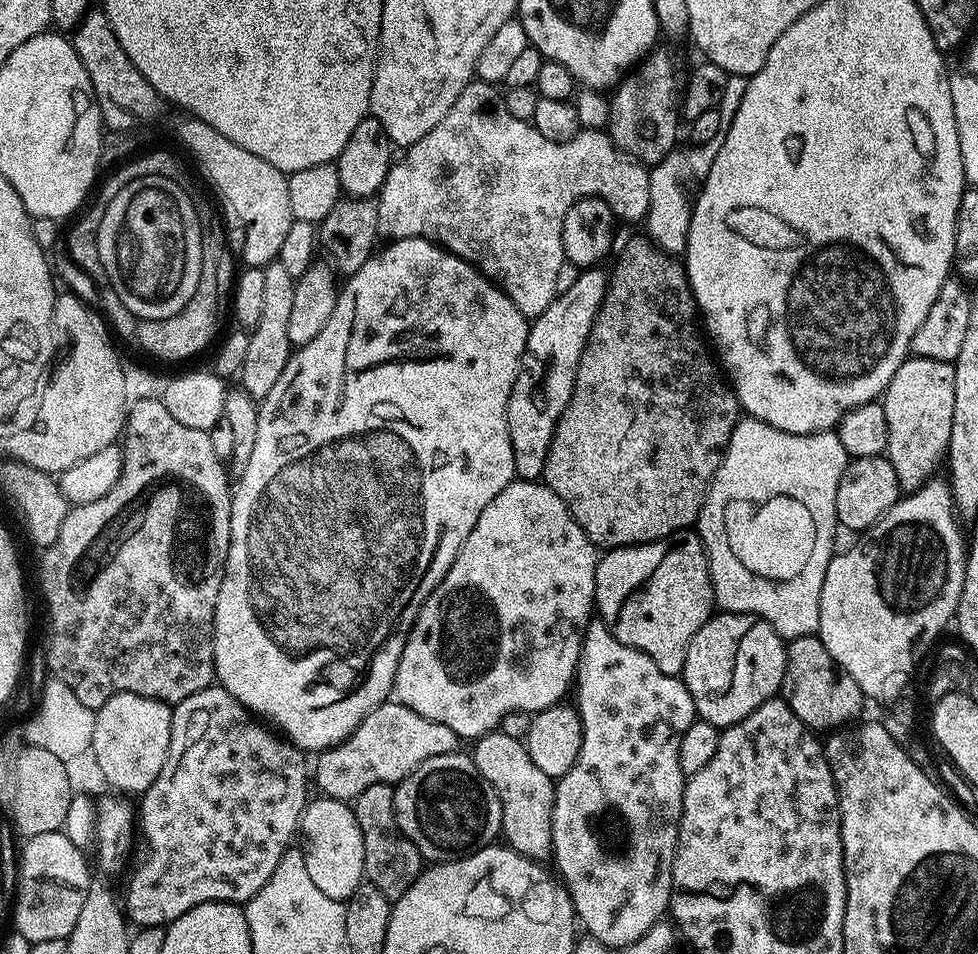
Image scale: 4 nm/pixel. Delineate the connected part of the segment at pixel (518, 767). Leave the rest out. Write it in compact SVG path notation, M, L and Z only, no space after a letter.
M493 730L486 735L479 737L476 744L470 748L472 761L476 763L476 769L486 778L486 782L498 794L500 805L502 806L502 836L511 847L523 853L529 858L544 858L552 851L552 803L556 797L553 777L542 774L538 766L530 758L527 747L521 741L510 738L510 734L499 730Z

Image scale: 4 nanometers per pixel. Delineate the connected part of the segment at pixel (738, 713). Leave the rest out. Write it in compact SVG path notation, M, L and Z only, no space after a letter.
M716 614L711 620L707 620L702 626L702 630L698 630L698 634L694 634L694 638L690 642L690 650L686 650L686 662L684 663L684 670L682 679L685 686L690 690L690 694L694 698L694 706L696 707L696 714L699 719L710 722L715 728L721 730L729 728L732 724L742 722L744 718L749 716L752 712L758 710L760 706L767 703L768 700L773 699L777 695L776 692L780 687L785 687L786 677L788 675L788 649L785 641L775 632L765 620L761 620L754 616L747 614Z

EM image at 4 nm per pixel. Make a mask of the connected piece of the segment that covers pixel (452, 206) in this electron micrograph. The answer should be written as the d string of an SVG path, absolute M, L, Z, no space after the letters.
M473 82L467 84L458 94L458 102L450 106L446 118L426 134L426 138L418 138L403 153L404 157L397 159L388 170L388 177L384 179L384 185L380 187L376 206L376 230L381 237L388 236L389 241L405 240L421 236L423 240L431 240L433 244L439 244L441 248L447 248L449 252L462 257L463 260L469 260L475 268L480 269L493 284L505 292L514 302L524 316L535 318L540 316L546 306L555 300L558 293L558 270L566 267L564 258L564 247L562 246L562 222L566 222L566 210L574 206L584 196L597 196L602 198L610 206L613 217L620 220L640 220L643 221L648 214L650 206L650 178L649 169L640 160L636 160L629 152L621 151L617 148L615 141L604 130L582 130L570 142L550 142L550 138L542 138L538 130L527 120L514 118L510 110L506 110L503 99L499 95L495 96L493 89L483 82Z

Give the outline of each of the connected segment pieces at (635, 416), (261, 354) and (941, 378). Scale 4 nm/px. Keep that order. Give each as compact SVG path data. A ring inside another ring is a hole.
M647 239L632 240L625 246L620 262L616 266L616 274L614 272L611 275L608 294L604 299L603 307L600 308L596 325L592 328L592 337L588 340L584 357L580 360L572 397L560 420L560 425L556 428L556 437L552 439L552 446L548 451L544 467L543 483L547 484L550 490L554 490L558 498L562 498L574 522L582 526L586 538L590 538L590 542L600 550L631 548L633 544L649 544L655 540L664 540L676 532L691 529L700 519L700 511L708 488L712 484L714 474L720 468L724 450L728 447L733 430L736 429L736 422L742 416L736 394L726 383L709 345L707 343L704 345L700 341L698 309L696 299L692 297L692 289L688 286L687 275L680 273L679 276L676 272L667 272L660 265L659 258L661 259Z
M279 258L264 267L264 289L262 297L262 318L251 329L250 350L246 350L246 362L242 369L242 386L251 396L263 398L278 378L282 378L282 370L286 370L286 362L294 355L294 345L290 342L290 334L286 325L290 323L290 313L294 306L297 277L291 276L286 266L282 266Z
M913 355L904 361L904 365L894 374L894 378L885 390L882 403L888 426L888 461L900 479L901 489L911 494L922 487L927 480L933 479L936 467L941 467L945 459L950 434L954 426L954 382L956 378L955 363L934 358L922 358Z

